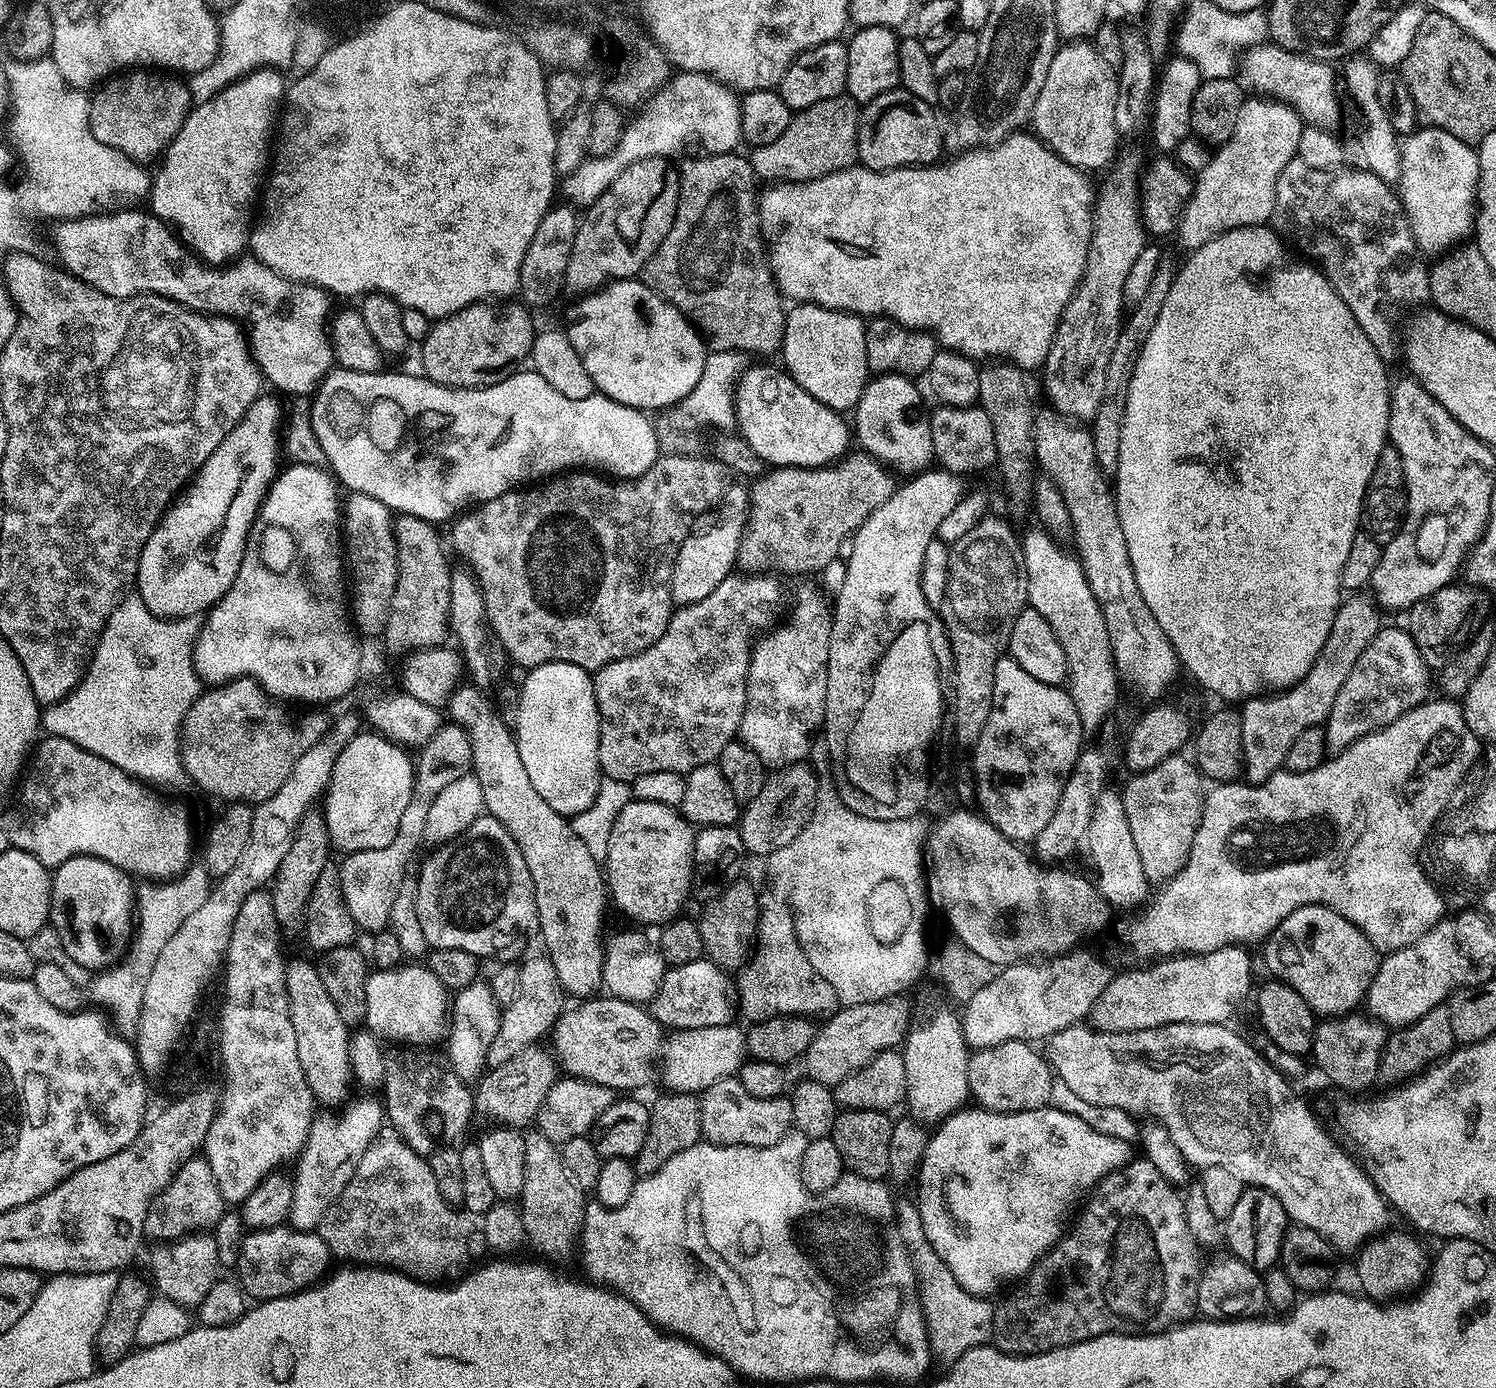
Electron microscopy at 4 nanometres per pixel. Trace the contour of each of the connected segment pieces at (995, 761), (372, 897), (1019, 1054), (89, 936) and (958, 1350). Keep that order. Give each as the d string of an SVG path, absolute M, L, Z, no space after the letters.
M1001 656L998 666L994 666L994 698L990 718L986 718L986 726L970 756L976 776L976 801L984 819L1012 840L1035 841L1042 826L1054 818L1058 798L1062 798L1062 790L1072 777L1074 766L1085 747L1084 735L1084 723L1078 718L1078 710L1067 687L1038 682L1038 678L1026 674L1026 670L1022 670L1022 666L1018 666L1011 656Z
M441 725L417 755L410 801L406 802L405 811L401 815L401 821L398 822L398 831L393 841L381 850L354 851L347 853L341 859L343 862L340 862L338 867L343 899L358 926L387 925L390 906L394 904L398 888L409 871L408 864L418 846L423 845L426 815L431 803L446 786L467 775L471 771L471 765L472 751L468 736L456 725Z
M1011 1040L998 1046L977 1048L968 1058L968 1091L979 1107L990 1112L1025 1112L1045 1107L1054 1079L1051 1064L1026 1040Z
M75 856L61 864L51 873L52 877L52 911L51 927L55 928L66 954L90 970L103 970L119 964L134 939L134 913L136 911L137 889L132 888L133 877L118 866L93 856Z
M913 1199L897 1201L894 1219L901 1244L908 1251L911 1273L913 1270L920 1282L918 1306L925 1322L929 1349L938 1364L951 1366L966 1350L983 1347L991 1339L995 1307L989 1299L970 1295L965 1291L951 1274L949 1267L938 1257L922 1230L920 1208Z

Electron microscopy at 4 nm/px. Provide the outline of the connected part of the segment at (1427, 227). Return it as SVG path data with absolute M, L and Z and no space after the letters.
M1423 126L1417 127L1416 131L1410 135L1403 137L1400 146L1400 179L1398 181L1398 195L1400 203L1403 207L1403 215L1406 217L1407 226L1412 232L1412 240L1417 249L1421 253L1424 252L1440 252L1436 254L1444 254L1449 250L1457 247L1461 242L1473 235L1474 221L1476 218L1476 210L1478 201L1476 199L1476 189L1480 186L1480 158L1477 149L1471 144L1462 142L1462 138L1454 138L1454 134L1446 134L1446 130L1438 130L1437 128L1425 128Z

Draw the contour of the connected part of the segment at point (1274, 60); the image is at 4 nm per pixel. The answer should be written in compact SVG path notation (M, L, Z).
M1265 42L1255 44L1243 53L1238 64L1238 76L1249 89L1252 87L1256 91L1253 93L1287 104L1305 125L1332 130L1340 120L1340 100L1336 97L1338 76L1332 73L1332 68L1331 63L1307 54L1287 52L1285 48Z

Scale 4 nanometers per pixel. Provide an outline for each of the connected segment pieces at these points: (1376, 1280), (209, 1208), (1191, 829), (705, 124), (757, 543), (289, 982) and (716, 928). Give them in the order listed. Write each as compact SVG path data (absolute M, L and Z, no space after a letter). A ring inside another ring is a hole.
M1385 1231L1383 1234L1371 1239L1359 1249L1360 1257L1356 1260L1356 1280L1360 1283L1359 1291L1367 1299L1377 1302L1392 1302L1397 1299L1396 1292L1400 1294L1412 1294L1425 1283L1426 1269L1430 1264L1430 1256L1424 1253L1424 1248L1411 1236L1413 1233Z
M203 1158L187 1160L174 1174L170 1186L162 1190L154 1198L150 1210L146 1214L145 1237L156 1239L156 1242L173 1242L182 1240L193 1234L203 1233L205 1230L215 1229L226 1211L222 1194L218 1184L214 1182L214 1172L210 1170L208 1161Z
M1184 754L1158 762L1154 770L1137 772L1122 788L1126 806L1126 822L1130 822L1130 835L1146 870L1149 885L1163 886L1186 866L1190 858L1190 846L1194 846L1194 834L1198 834L1198 822L1202 822L1205 789L1200 789L1202 773Z
M677 71L647 97L644 109L624 125L618 146L605 156L589 155L562 180L562 196L573 205L593 204L611 186L614 178L634 162L648 156L696 158L731 153L740 139L740 105L731 88L701 72ZM676 76L676 77L675 77ZM576 203L576 204L575 204Z
M852 450L843 458L825 464L818 468L778 468L773 467L771 470L765 471L763 476L755 477L750 484L750 499L748 501L748 524L744 527L744 533L740 539L740 549L736 555L736 568L744 574L769 574L768 572L781 572L784 576L804 576L807 572L823 573L826 562L834 562L838 559L839 547L842 538L853 535L857 528L862 526L862 522L866 522L866 518L870 518L870 514L874 510L878 510L878 506L882 506L882 502L886 502L886 498L890 498L890 494L896 491L898 484L894 479L893 473L889 471L885 465L879 460L875 460L873 456L868 455L863 450Z
M296 960L293 964L291 961L286 968L286 990L290 1022L294 1022L294 1039L298 1041L298 1062L302 1062L306 1082L321 1105L343 1105L349 1099L348 1084L353 1083L348 1053L350 1030L342 1018L338 1018L338 1009L330 1002L326 986L322 986L319 967L304 960Z
M748 878L736 880L725 892L718 894L718 898L707 901L702 918L698 922L704 956L725 970L743 969L751 957L756 942L761 903L761 897L756 897L756 888Z

